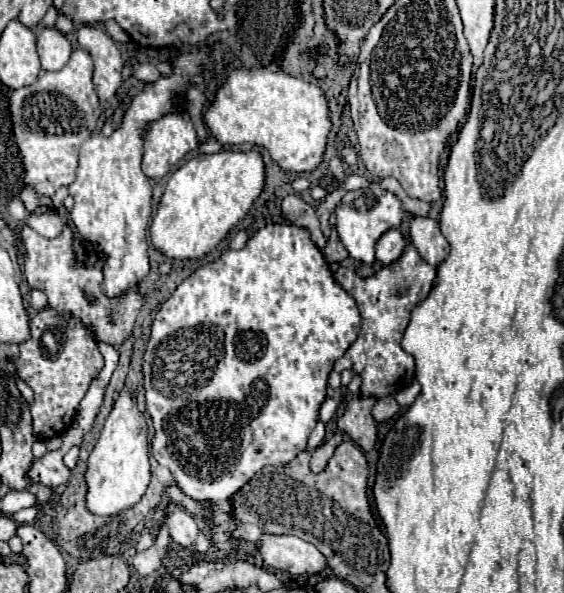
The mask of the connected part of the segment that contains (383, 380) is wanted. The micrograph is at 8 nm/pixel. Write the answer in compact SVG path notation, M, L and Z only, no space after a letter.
M408 242L406 252L400 256L398 262L384 266L370 278L358 278L352 270L344 266L334 274L334 278L350 296L354 296L360 310L362 328L356 342L334 363L333 370L338 373L346 369L354 370L362 378L362 398L382 398L404 390L414 380L416 362L414 356L404 352L400 346L402 332L408 326L410 312L414 310L414 306L430 294L436 280L436 268L426 264L418 256L414 246Z

